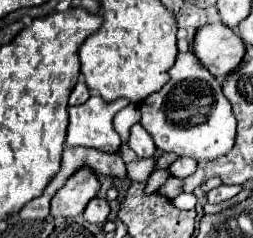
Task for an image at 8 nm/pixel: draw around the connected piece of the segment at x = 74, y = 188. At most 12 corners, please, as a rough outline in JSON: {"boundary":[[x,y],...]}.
{"boundary":[[82,166],[54,194],[50,214],[72,218],[100,190]]}

